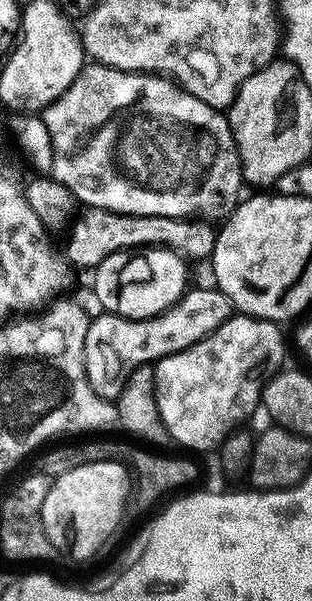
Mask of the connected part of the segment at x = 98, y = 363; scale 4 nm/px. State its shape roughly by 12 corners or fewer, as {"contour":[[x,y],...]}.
{"contour":[[211,285],[152,319],[99,313],[85,373],[118,400],[135,370],[212,335],[233,308]]}

